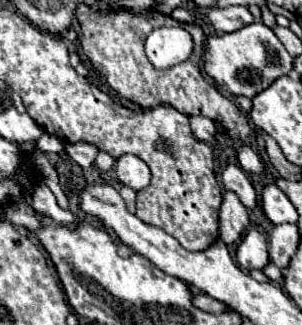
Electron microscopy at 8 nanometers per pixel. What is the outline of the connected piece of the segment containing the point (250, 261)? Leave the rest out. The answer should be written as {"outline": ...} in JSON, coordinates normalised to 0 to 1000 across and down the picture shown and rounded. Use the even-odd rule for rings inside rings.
{"outline":[[[848,705],[815,711],[801,729],[801,748],[781,772],[781,803],[795,828],[834,834],[834,828],[874,828],[887,815],[887,772],[881,772],[881,735]]]}

